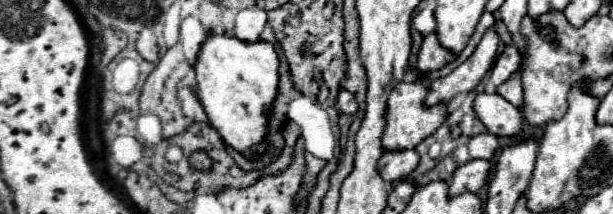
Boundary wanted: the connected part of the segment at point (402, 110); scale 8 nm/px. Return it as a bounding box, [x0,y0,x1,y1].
[384,81,446,153]

